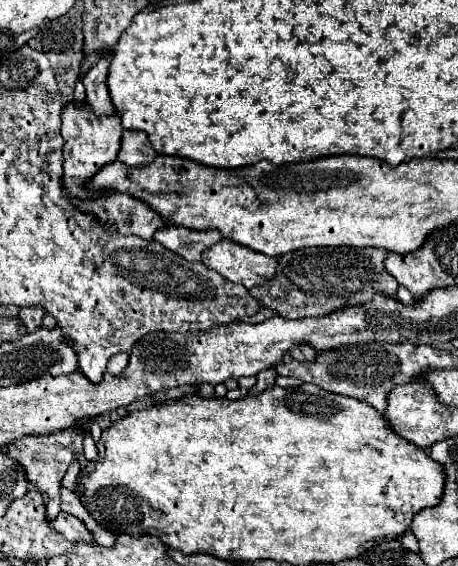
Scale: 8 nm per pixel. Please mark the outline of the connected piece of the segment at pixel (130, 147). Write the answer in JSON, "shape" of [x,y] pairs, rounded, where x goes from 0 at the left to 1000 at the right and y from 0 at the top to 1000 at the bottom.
{"shape":[[[275,230],[266,240],[266,261],[258,269],[258,283],[275,293],[314,293],[341,279],[341,265],[332,261],[319,233]]]}

